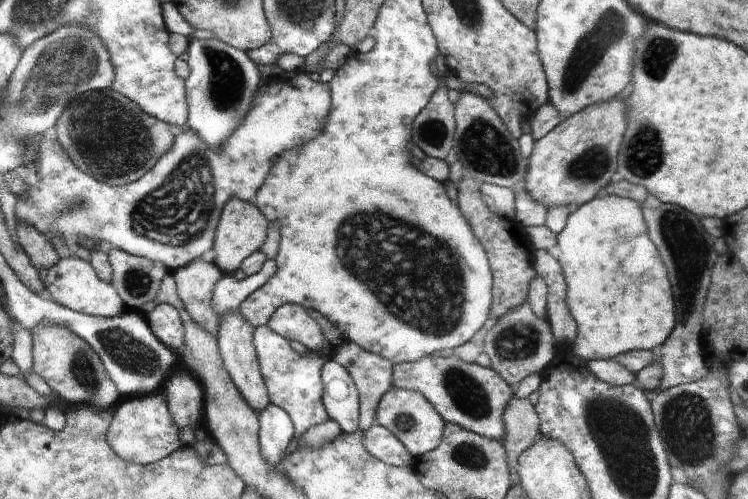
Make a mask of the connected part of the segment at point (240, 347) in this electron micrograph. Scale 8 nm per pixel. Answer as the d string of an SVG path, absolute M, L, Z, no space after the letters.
M234 309L223 314L222 324L216 336L218 336L217 340L220 354L223 357L223 364L229 372L233 383L236 384L241 395L258 414L258 412L268 406L271 399L266 389L262 373L260 373L258 356L252 343L255 329L255 326L243 317L240 309Z

